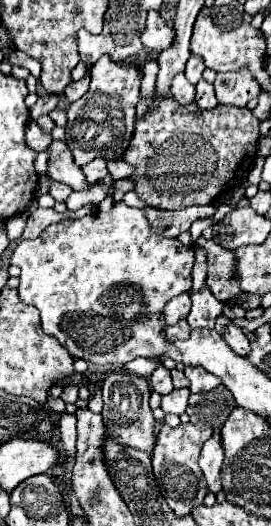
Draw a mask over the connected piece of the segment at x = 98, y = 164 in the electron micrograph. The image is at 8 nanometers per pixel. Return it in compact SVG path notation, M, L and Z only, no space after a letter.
M95 158L95 160L91 160L85 166L85 180L89 182L89 186L95 184L95 182L99 182L99 180L103 180L107 174L109 174L107 172L107 162L103 158Z

